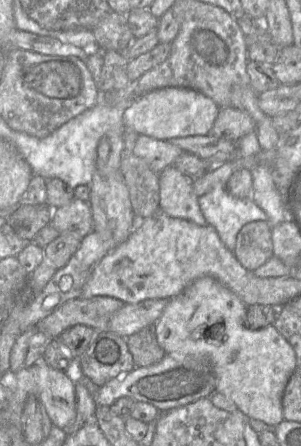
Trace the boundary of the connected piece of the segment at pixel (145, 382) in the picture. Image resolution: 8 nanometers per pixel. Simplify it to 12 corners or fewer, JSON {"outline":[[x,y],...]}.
{"outline":[[171,356],[101,386],[98,406],[121,397],[161,413],[209,398],[204,356]]}

